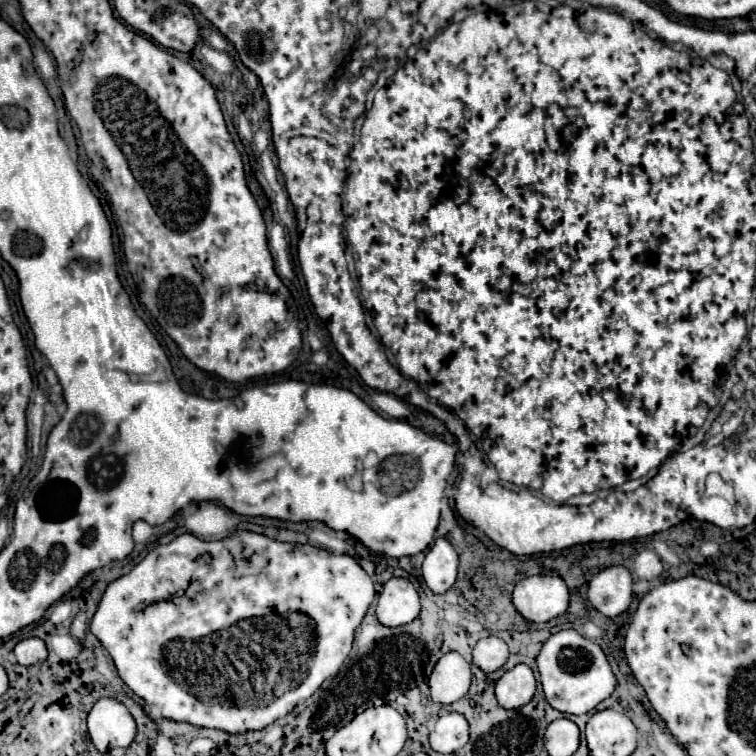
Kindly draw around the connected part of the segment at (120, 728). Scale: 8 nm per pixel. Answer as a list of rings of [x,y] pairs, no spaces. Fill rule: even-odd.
[[[104,697],[88,713],[88,733],[100,753],[116,747],[126,749],[134,741],[136,723],[120,701]]]

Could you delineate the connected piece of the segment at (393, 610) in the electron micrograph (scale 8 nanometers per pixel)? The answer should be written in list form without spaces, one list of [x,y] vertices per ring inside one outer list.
[[[390,579],[378,599],[376,617],[386,627],[400,627],[420,613],[420,597],[408,579]]]

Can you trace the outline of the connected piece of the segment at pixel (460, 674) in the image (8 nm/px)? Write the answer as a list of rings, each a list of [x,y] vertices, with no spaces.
[[[446,653],[436,663],[428,681],[432,699],[442,705],[450,705],[462,699],[471,685],[471,664],[464,661],[460,653]]]

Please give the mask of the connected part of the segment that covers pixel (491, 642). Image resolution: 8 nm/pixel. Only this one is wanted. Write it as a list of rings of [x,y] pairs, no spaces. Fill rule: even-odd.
[[[494,635],[480,639],[474,647],[474,663],[484,673],[492,673],[500,669],[506,663],[506,659],[508,659],[508,645]]]

